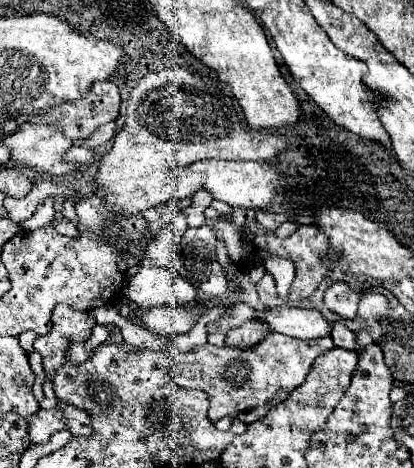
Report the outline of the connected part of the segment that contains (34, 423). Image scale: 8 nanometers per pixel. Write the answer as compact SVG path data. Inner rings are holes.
M56 410L56 422L46 420L46 418L30 418L28 420L28 434L30 434L30 442L32 444L44 444L48 442L48 438L58 432L64 430L64 422L62 422L62 414L60 410Z

